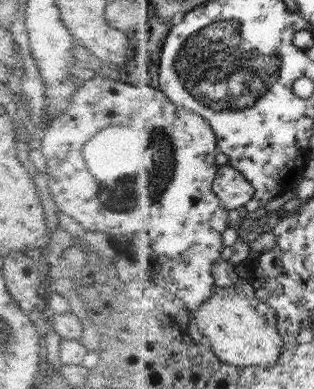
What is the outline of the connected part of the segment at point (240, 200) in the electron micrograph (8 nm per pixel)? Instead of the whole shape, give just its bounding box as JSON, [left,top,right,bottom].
[214,164,256,210]

